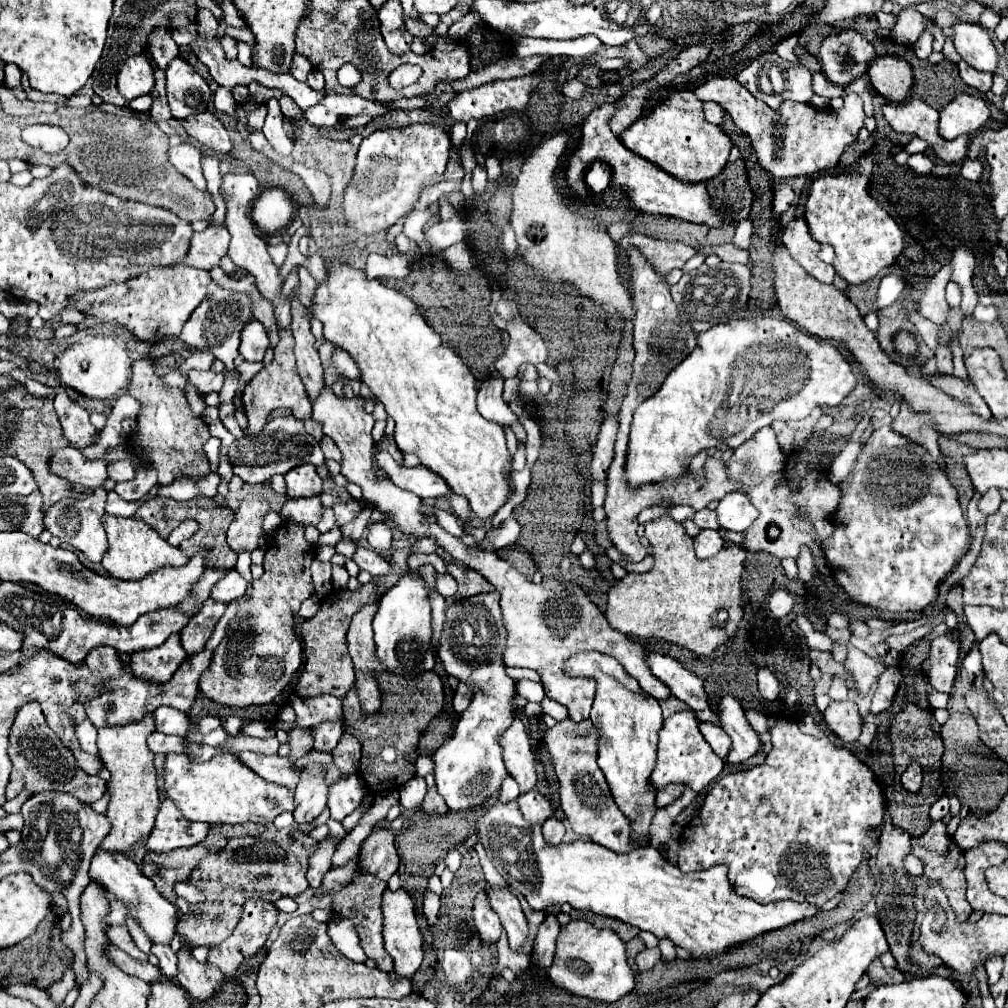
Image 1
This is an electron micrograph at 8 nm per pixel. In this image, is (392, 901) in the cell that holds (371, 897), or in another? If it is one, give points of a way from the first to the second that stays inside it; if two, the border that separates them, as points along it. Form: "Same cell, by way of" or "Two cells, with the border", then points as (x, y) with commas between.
Two cells, with the border (387, 888), (381, 899), (381, 911), (383, 914), (382, 934), (385, 951), (394, 961), (393, 972)

